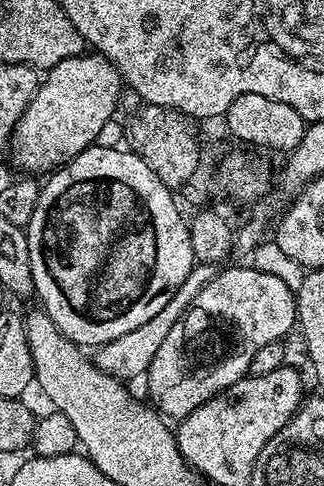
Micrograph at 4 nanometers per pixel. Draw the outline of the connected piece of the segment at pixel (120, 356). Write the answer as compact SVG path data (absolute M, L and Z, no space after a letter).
M196 263L195 267L191 269L189 278L185 278L185 282L181 282L181 290L177 290L177 294L173 294L173 298L169 298L169 303L165 305L165 310L161 310L161 314L149 318L149 322L145 322L145 326L137 326L137 330L129 330L129 334L121 334L121 338L117 338L113 342L98 345L96 352L99 353L93 356L93 363L101 371L108 372L110 376L116 376L124 382L132 382L131 380L137 379L138 376L140 379L153 362L161 342L165 342L169 330L173 330L175 323L189 310L193 298L197 298L197 294L201 294L201 290L205 286L209 286L209 282L216 274L216 265Z

